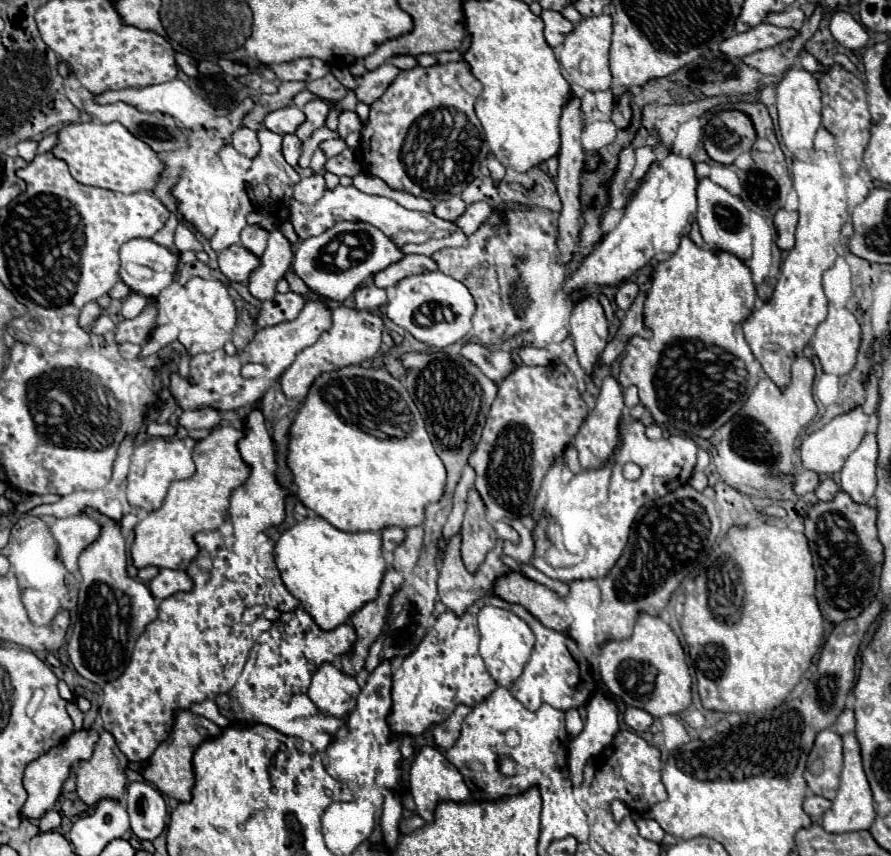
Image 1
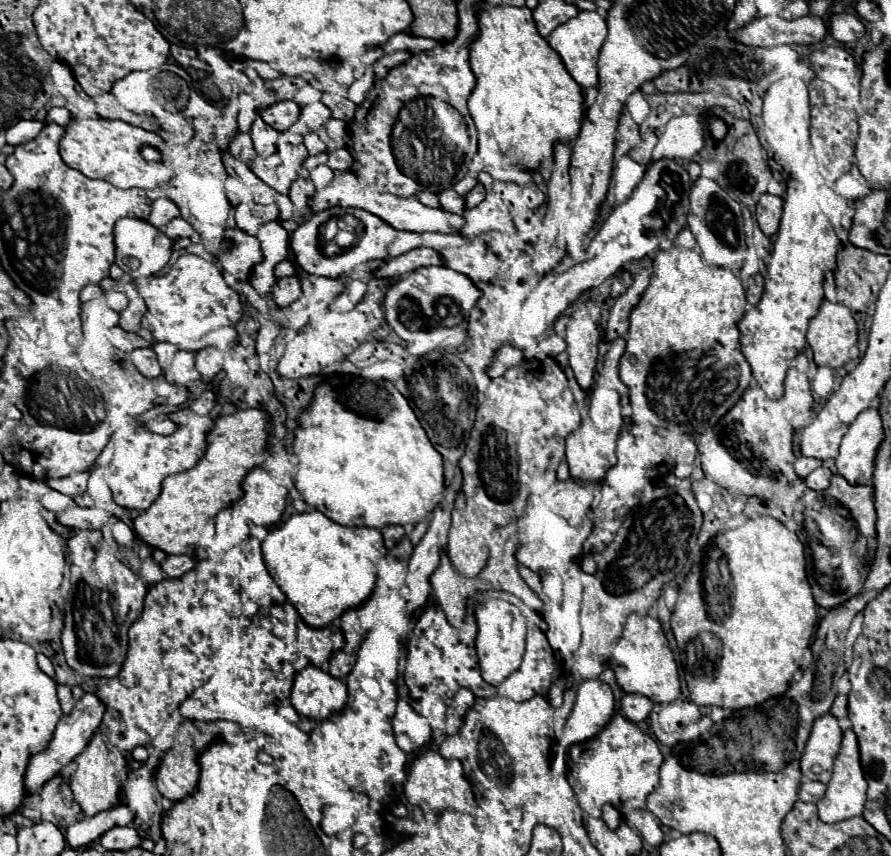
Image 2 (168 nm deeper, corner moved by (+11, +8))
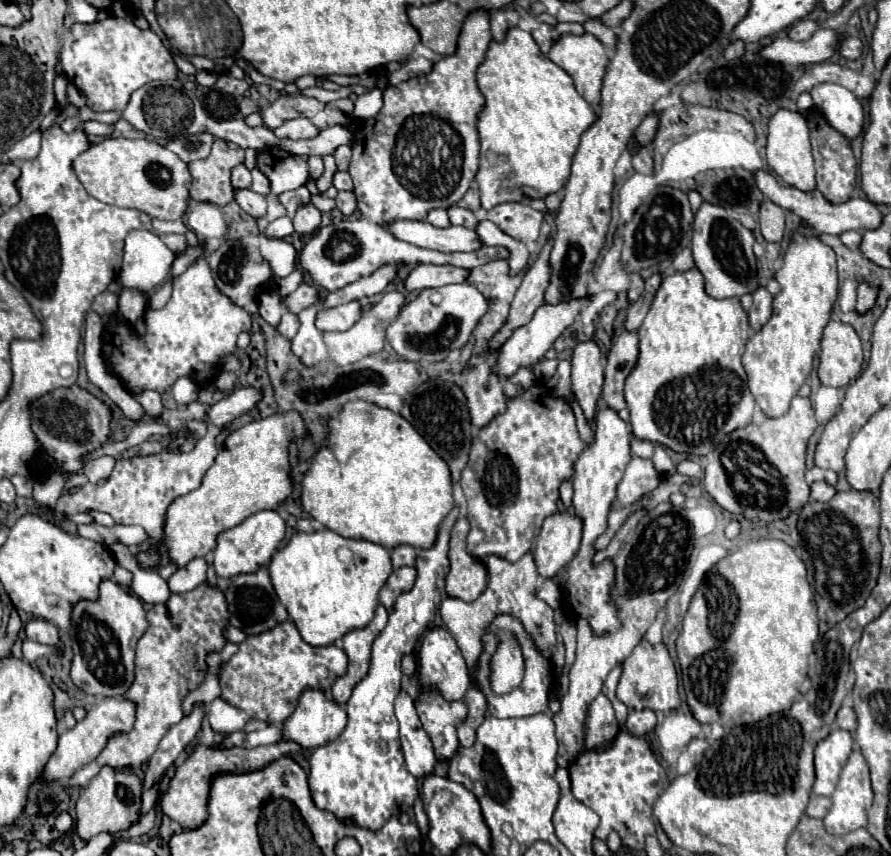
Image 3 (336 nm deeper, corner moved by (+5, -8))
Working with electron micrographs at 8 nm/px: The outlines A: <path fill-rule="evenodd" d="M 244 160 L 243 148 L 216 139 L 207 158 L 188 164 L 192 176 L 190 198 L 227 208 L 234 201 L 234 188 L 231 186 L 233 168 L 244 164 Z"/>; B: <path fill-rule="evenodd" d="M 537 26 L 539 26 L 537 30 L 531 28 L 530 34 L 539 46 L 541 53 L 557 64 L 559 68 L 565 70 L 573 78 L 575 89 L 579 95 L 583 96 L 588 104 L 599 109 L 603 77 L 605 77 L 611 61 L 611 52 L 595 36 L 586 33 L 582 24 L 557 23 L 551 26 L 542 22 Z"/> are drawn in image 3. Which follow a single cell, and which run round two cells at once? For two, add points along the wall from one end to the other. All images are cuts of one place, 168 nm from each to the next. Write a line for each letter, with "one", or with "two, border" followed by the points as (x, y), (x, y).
A: one
B: two, border (586, 33), (581, 35), (562, 35), (550, 47), (546, 55)

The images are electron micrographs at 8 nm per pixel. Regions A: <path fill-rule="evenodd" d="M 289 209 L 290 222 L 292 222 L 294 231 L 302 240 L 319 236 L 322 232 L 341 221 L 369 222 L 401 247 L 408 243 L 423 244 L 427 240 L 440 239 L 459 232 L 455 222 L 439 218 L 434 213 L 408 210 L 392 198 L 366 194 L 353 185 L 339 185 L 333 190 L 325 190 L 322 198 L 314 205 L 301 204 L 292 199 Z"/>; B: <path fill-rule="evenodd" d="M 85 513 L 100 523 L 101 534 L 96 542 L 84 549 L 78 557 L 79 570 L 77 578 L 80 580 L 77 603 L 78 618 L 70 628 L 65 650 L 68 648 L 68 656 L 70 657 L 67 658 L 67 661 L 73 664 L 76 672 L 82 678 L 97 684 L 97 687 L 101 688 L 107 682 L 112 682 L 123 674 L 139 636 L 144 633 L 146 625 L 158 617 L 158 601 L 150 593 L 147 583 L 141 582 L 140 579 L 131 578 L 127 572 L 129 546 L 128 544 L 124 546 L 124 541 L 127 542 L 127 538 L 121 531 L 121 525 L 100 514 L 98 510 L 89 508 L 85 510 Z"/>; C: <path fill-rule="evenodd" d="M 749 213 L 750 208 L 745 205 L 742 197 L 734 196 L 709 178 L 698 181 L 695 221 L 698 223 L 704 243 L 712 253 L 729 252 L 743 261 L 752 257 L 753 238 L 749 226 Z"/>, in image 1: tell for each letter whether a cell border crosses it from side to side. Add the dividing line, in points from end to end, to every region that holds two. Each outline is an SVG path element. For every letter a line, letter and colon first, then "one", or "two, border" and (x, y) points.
A: one
B: one
C: one

